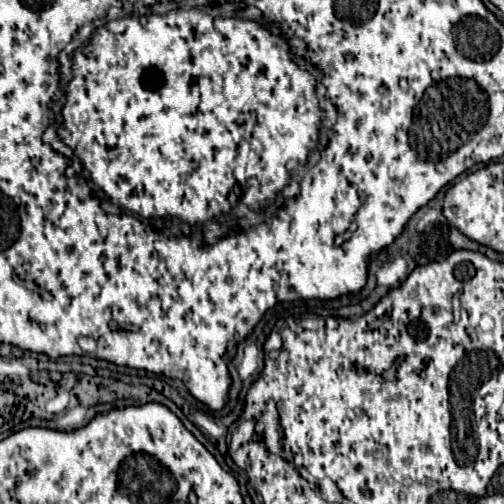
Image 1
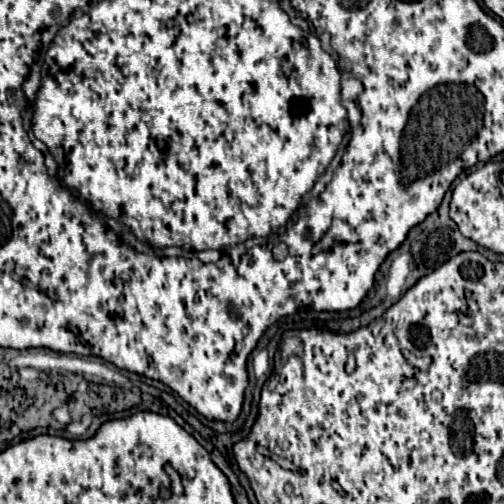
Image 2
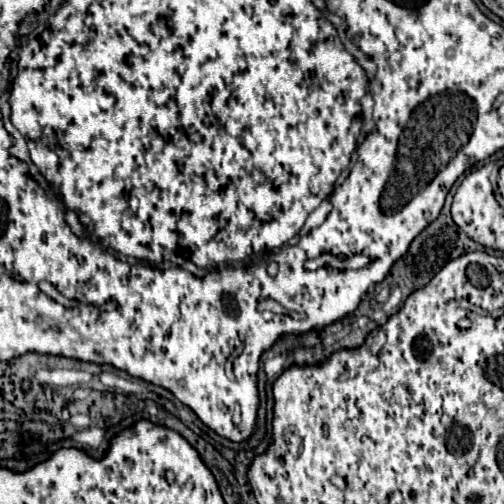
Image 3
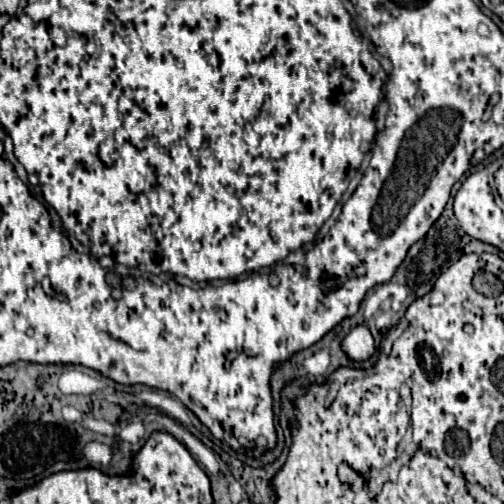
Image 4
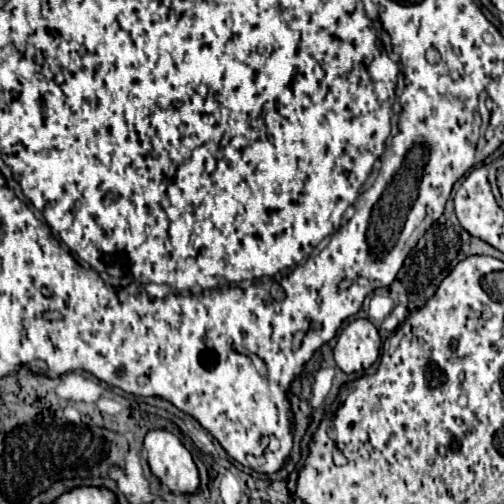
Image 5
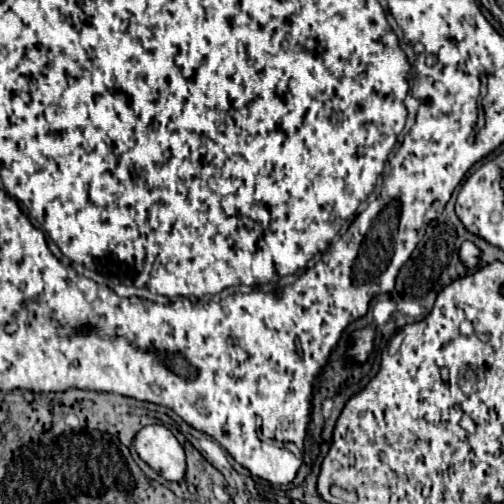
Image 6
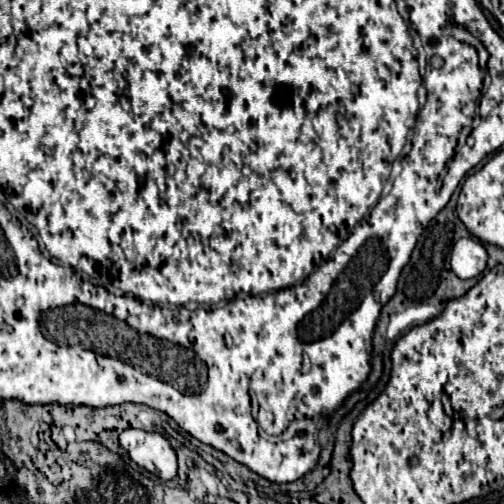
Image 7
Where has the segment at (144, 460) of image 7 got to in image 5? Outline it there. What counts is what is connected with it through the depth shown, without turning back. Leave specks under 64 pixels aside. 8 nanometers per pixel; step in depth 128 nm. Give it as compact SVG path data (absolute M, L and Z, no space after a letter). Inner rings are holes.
M150 430L144 438L148 466L162 488L174 494L198 494L200 474L192 454L168 430Z

